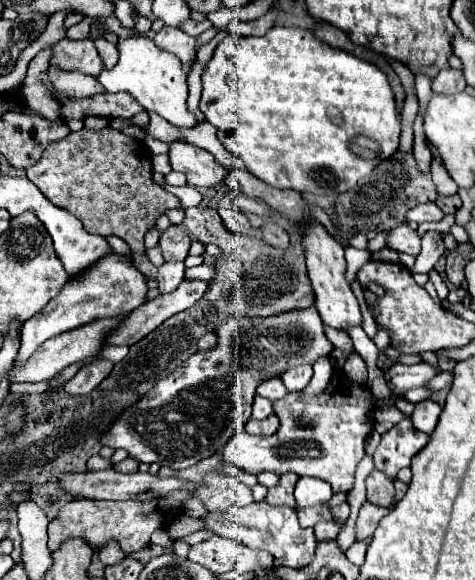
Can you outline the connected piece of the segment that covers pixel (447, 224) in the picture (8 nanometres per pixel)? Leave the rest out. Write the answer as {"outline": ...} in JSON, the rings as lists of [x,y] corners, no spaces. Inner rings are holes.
{"outline":[[[453,214],[445,215],[444,218],[439,222],[431,222],[431,223],[422,223],[418,226],[417,232],[419,236],[422,238],[425,234],[425,231],[428,230],[437,230],[444,234],[448,234],[450,232],[451,226],[455,224],[455,217]]]}

